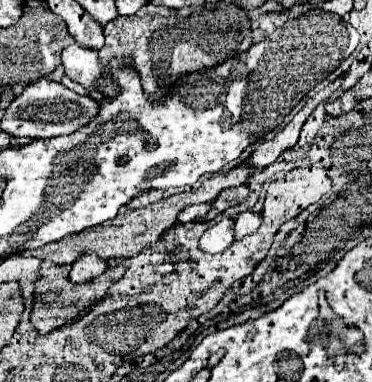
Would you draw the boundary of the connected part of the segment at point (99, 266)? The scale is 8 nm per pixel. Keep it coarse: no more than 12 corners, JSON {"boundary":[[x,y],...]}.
{"boundary":[[80,256],[70,270],[74,284],[90,282],[106,272],[104,260]]}

